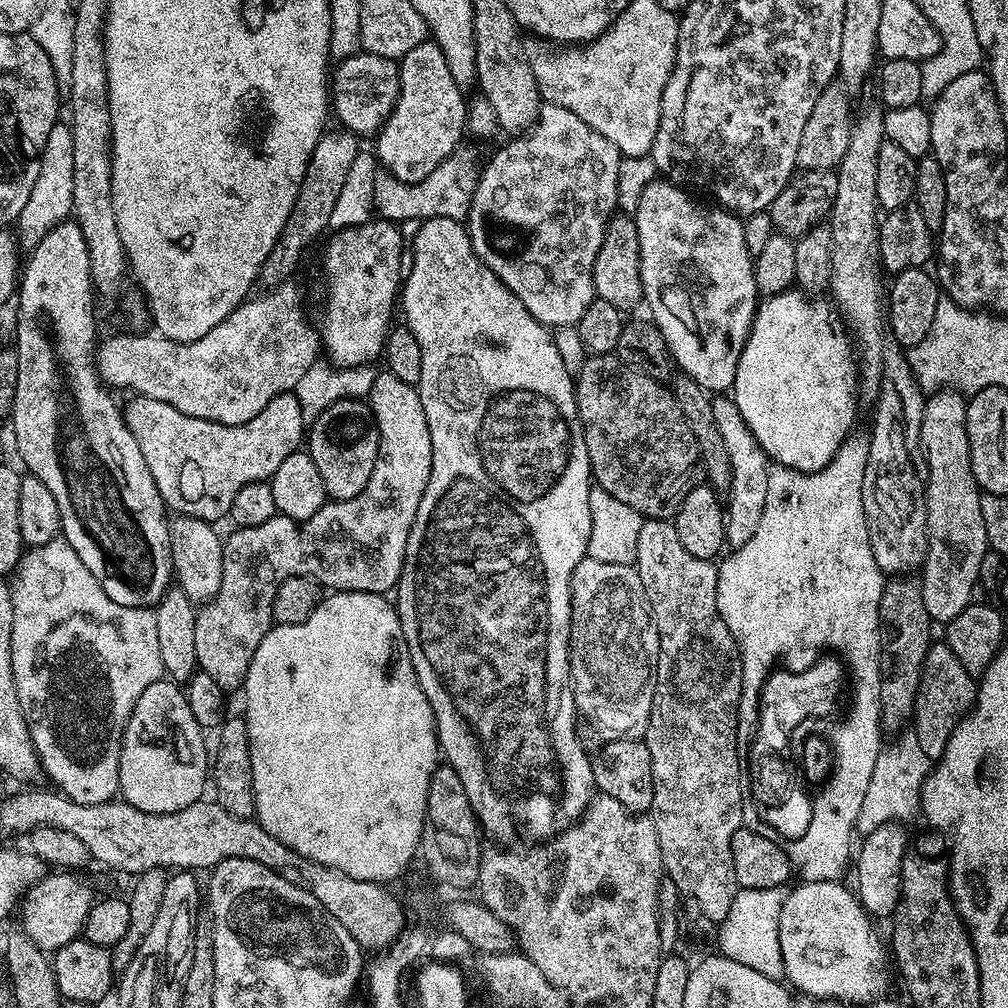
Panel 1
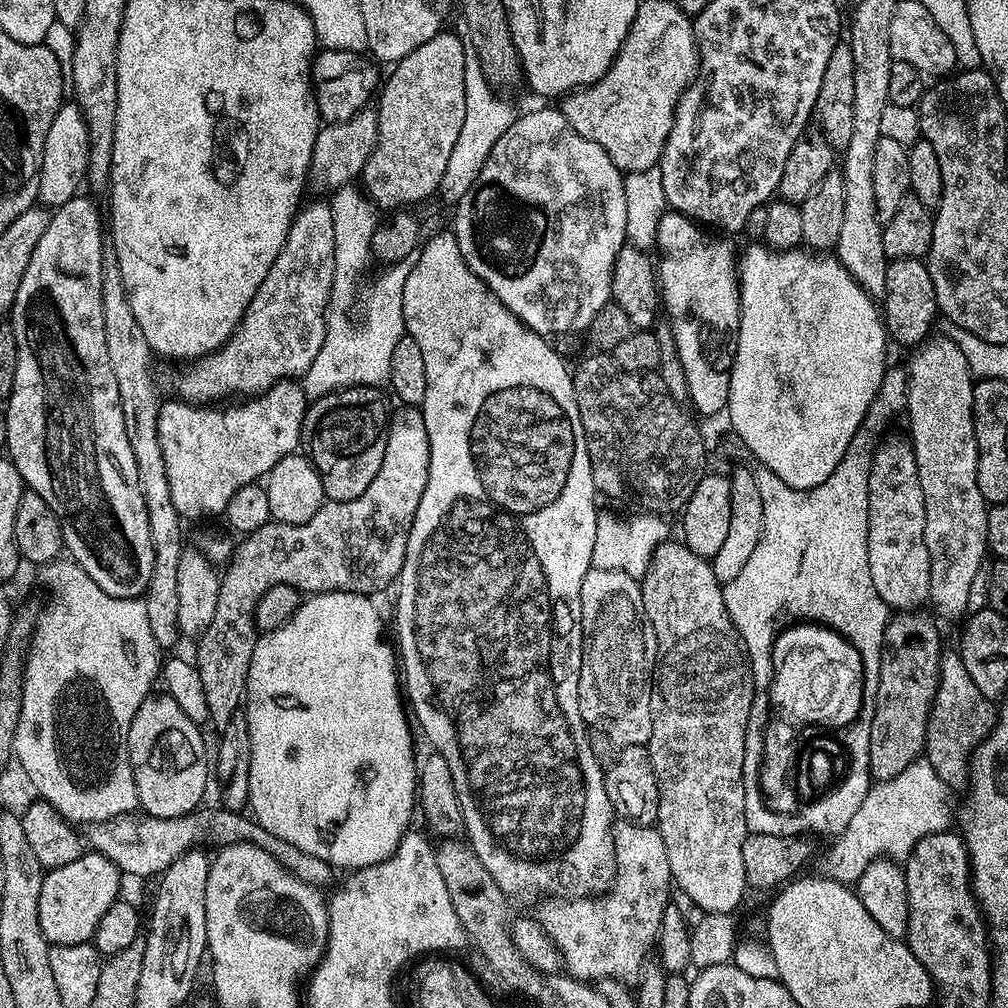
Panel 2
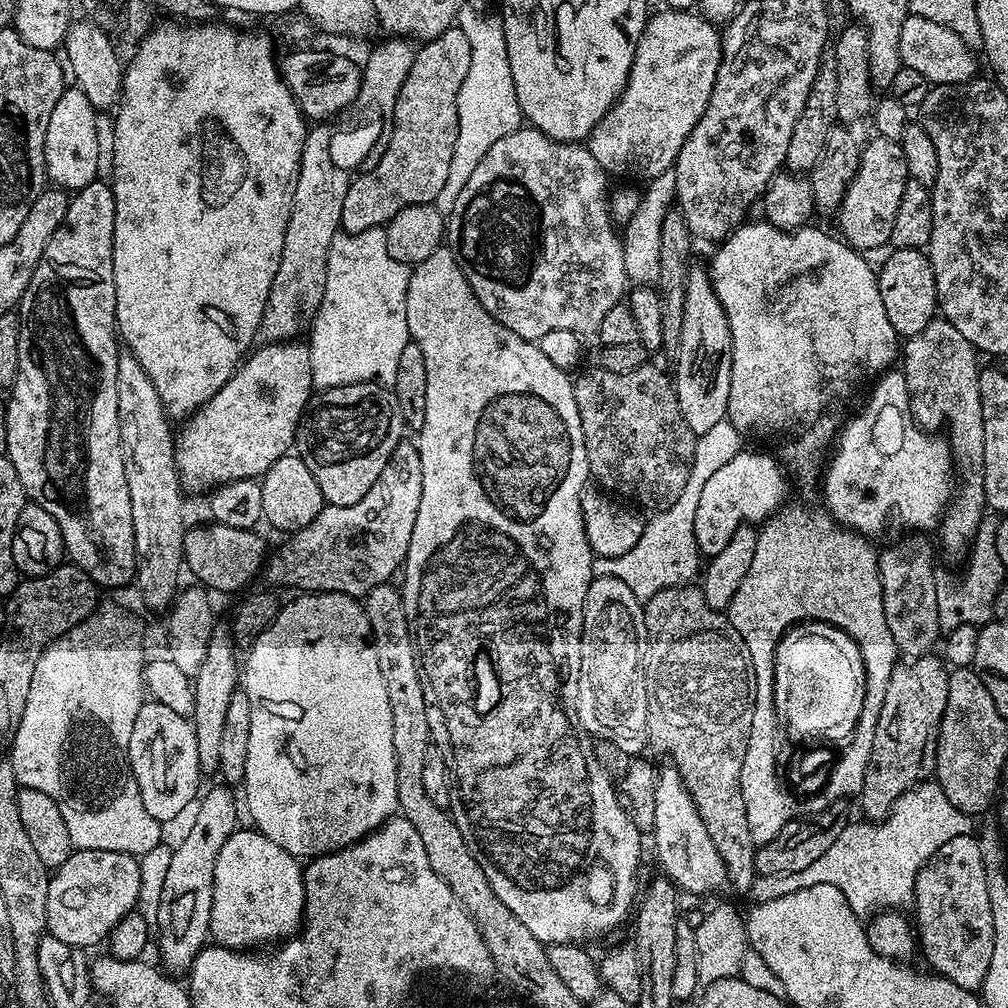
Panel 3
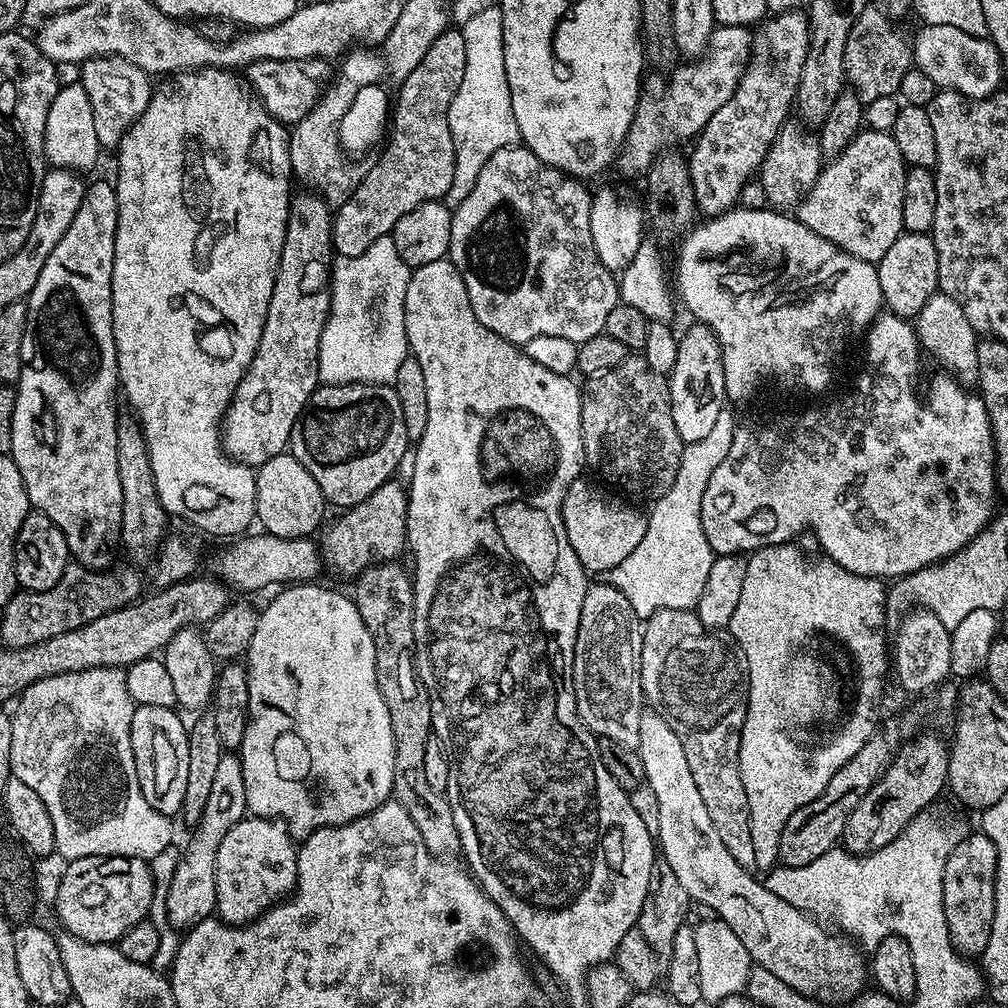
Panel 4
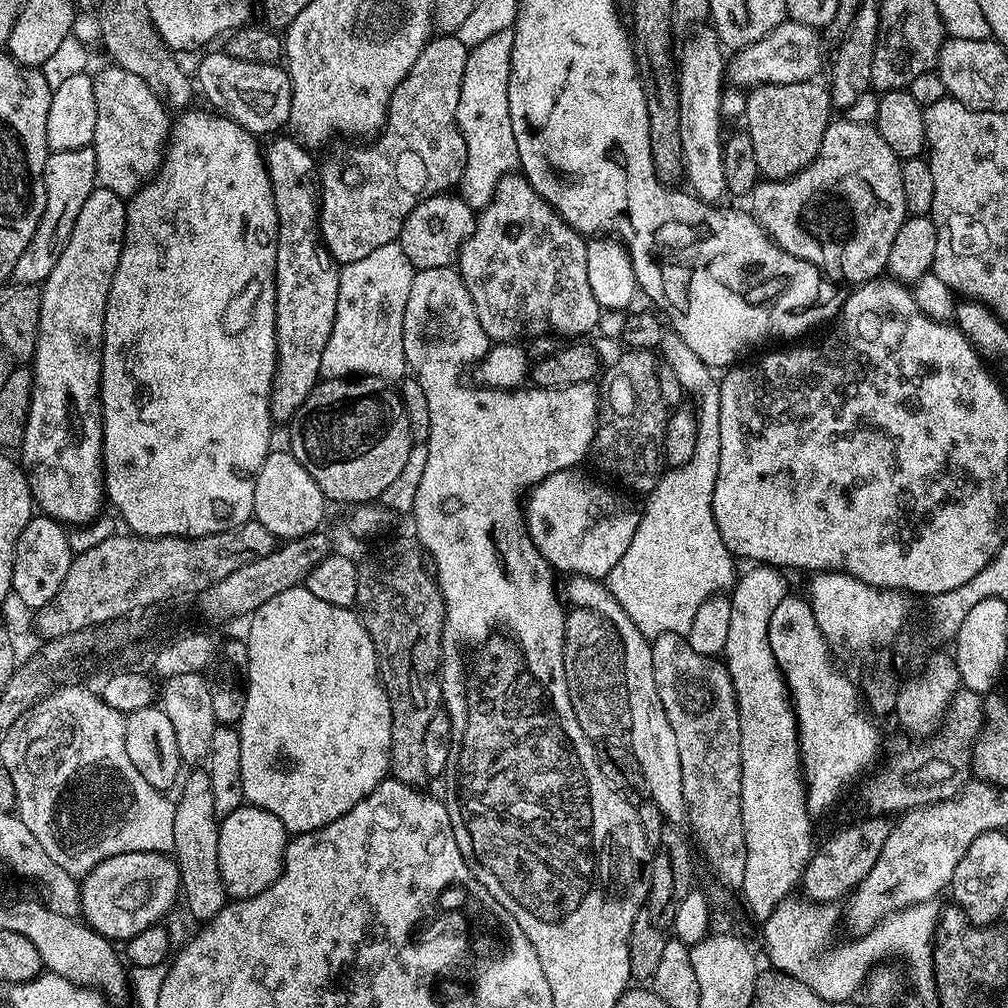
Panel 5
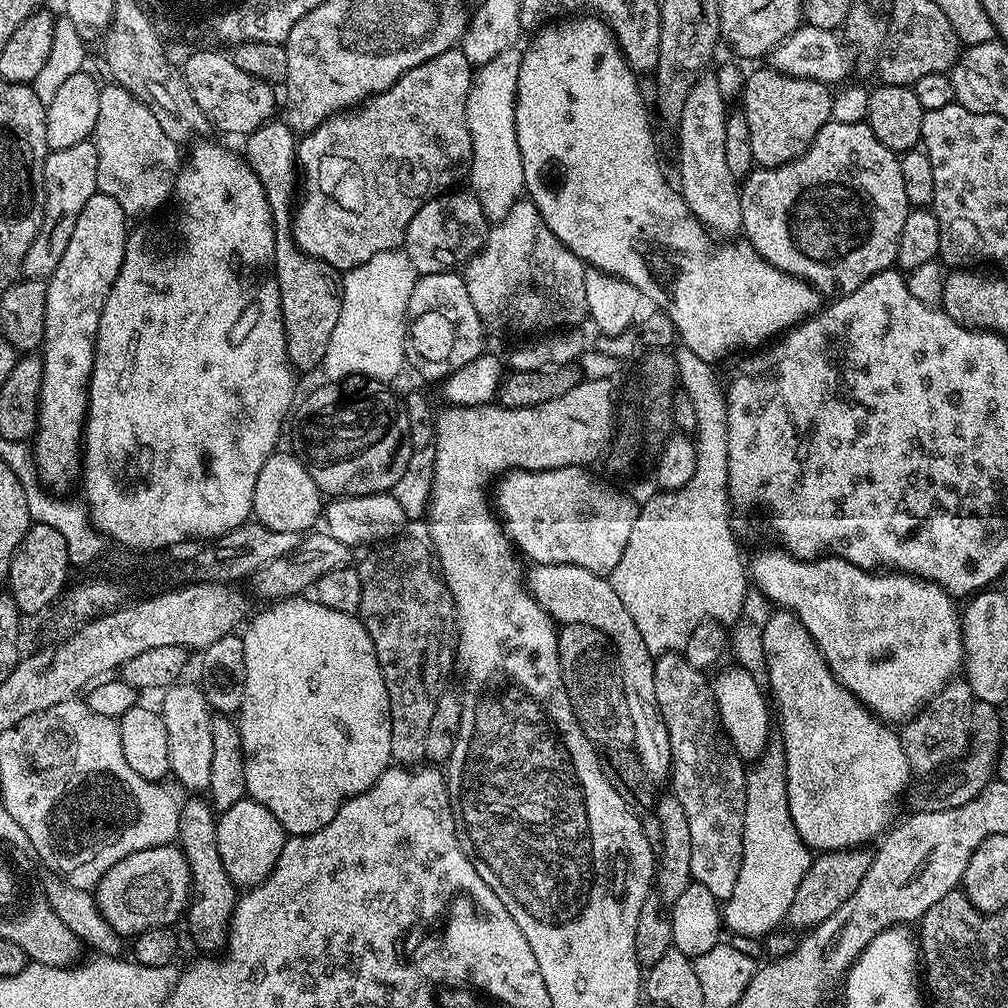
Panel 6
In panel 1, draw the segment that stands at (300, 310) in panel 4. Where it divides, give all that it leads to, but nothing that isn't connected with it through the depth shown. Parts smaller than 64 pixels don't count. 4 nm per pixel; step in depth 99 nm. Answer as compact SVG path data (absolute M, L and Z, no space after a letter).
M292 392L275 396L250 422L238 426L190 418L166 402L139 394L131 399L122 408L124 421L150 466L158 494L173 513L199 520L223 521L241 490L259 480L271 481L274 470L298 451L306 436L302 406Z

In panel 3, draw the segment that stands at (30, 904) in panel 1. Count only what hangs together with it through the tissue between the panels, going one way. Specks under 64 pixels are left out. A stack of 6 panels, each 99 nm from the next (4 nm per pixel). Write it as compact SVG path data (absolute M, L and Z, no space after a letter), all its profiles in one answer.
M73 851L62 866L51 873L46 901L47 935L81 950L103 945L122 917L137 907L140 861L128 852Z

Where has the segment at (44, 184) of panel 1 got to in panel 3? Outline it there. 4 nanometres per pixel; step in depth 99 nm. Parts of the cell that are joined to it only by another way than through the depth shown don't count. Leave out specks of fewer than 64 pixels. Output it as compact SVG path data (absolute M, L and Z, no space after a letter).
M75 86L65 87L62 98L50 113L44 143L44 174L55 187L79 190L90 186L100 173L100 132L96 129L98 109L90 106L90 98Z

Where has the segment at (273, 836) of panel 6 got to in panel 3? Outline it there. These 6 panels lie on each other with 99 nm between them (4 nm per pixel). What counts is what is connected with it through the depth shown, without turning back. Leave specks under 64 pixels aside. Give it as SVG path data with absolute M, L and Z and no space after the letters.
M233 832L218 853L218 862L214 862L208 927L211 939L221 948L256 950L259 944L271 945L295 936L303 923L304 874L301 861L260 832Z

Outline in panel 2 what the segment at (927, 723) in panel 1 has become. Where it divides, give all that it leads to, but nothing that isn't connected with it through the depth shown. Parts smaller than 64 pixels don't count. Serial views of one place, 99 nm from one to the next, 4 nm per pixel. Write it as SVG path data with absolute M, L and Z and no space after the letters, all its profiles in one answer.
M941 651L938 690L934 694L934 702L926 726L923 755L950 790L967 789L972 753L992 733L997 715L998 712L993 701L986 699L982 690L978 690L978 686L974 686L966 666L962 666L959 651Z

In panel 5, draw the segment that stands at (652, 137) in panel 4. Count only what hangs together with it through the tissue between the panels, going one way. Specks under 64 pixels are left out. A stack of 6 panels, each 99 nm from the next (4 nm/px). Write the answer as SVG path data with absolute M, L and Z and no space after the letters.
M785 19L783 24L778 25L774 30L770 30L762 38L753 41L752 44L745 45L735 53L736 56L727 61L726 76L733 80L738 87L743 90L751 89L753 86L761 84L793 84L803 80L812 80L815 77L816 67L820 64L820 42L816 38L817 31L808 28L804 24L795 24L793 20Z

